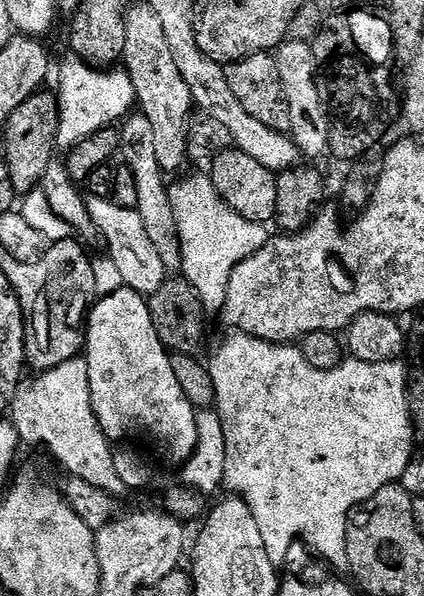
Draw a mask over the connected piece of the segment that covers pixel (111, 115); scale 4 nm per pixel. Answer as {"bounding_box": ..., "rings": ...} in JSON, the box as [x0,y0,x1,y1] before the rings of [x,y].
{"bounding_box":[56,53,137,149],"rings":[[[68,53],[60,67],[58,98],[60,124],[56,134],[56,145],[60,149],[77,147],[82,140],[96,131],[123,120],[137,106],[136,89],[127,70],[97,69],[89,63],[83,63],[74,53]]]}

